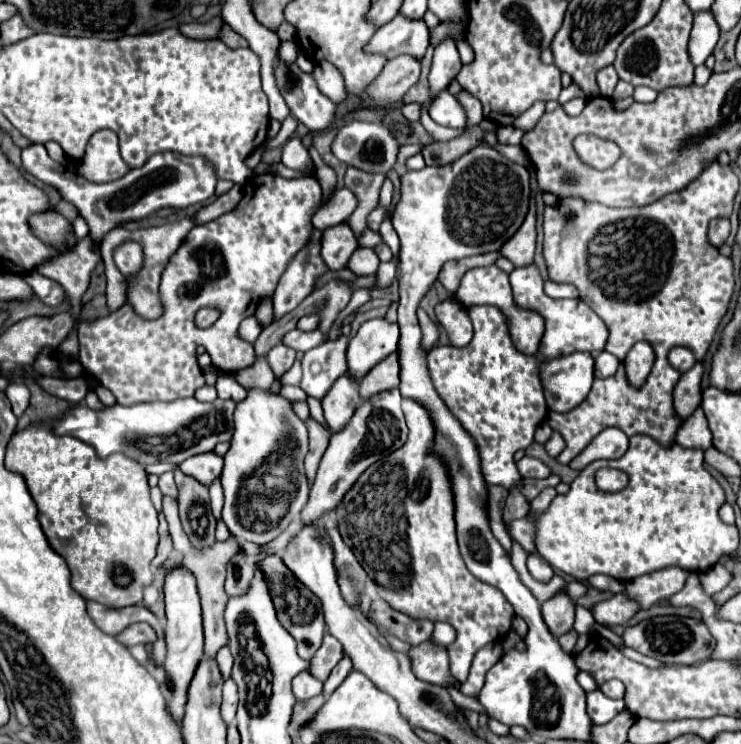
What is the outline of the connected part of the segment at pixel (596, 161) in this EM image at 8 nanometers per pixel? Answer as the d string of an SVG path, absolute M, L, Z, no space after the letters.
M578 135L574 139L574 149L582 157L582 161L594 169L608 169L622 155L622 151L616 143L612 143L608 139L592 137L592 135Z

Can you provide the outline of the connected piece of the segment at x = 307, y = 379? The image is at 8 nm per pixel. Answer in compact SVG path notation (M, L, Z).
M340 335L334 341L324 341L324 345L318 345L314 351L304 353L302 359L302 383L300 387L316 397L322 399L326 391L332 387L332 383L346 373L346 347L348 337Z

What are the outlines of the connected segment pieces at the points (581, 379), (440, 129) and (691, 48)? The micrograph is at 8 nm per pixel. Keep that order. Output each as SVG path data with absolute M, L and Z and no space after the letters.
M572 353L552 359L540 371L550 411L570 411L588 393L594 383L594 357L590 353Z
M422 107L422 117L420 117L424 129L430 133L430 137L434 141L450 141L452 137L460 137L460 133L464 133L464 129L444 129L444 125L436 125L430 115L426 113L426 107Z
M710 11L694 15L694 27L688 43L688 55L692 65L704 65L704 61L712 55L718 43L718 35L720 35L720 29Z

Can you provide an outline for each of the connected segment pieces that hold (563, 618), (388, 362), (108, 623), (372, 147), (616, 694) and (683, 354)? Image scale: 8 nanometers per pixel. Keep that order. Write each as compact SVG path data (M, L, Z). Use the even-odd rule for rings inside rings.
M560 591L558 595L542 603L542 617L550 633L560 637L568 633L574 625L574 601Z
M398 353L388 355L384 361L380 361L376 367L372 367L362 379L360 379L360 397L368 399L376 393L388 391L398 387Z
M88 601L88 615L92 617L92 621L108 635L116 635L120 633L124 627L128 627L130 623L136 623L136 621L146 621L150 623L154 631L157 633L156 642L164 642L165 636L158 619L154 617L154 613L144 607L142 603L140 605L132 605L132 607L124 607L124 609L108 609L96 601Z
M352 121L338 131L332 143L332 153L336 155L336 159L340 159L350 167L356 167L368 173L386 173L396 163L398 147L400 147L398 139L388 129L384 129L384 125L368 123L368 121Z
M606 681L600 691L606 695L606 697L612 697L612 699L622 699L624 697L624 685L620 681Z
M676 347L676 349L672 349L670 355L668 355L668 359L670 359L670 365L672 365L676 371L680 371L680 373L692 369L694 363L696 363L694 355L690 353L690 349L684 349L684 347Z

